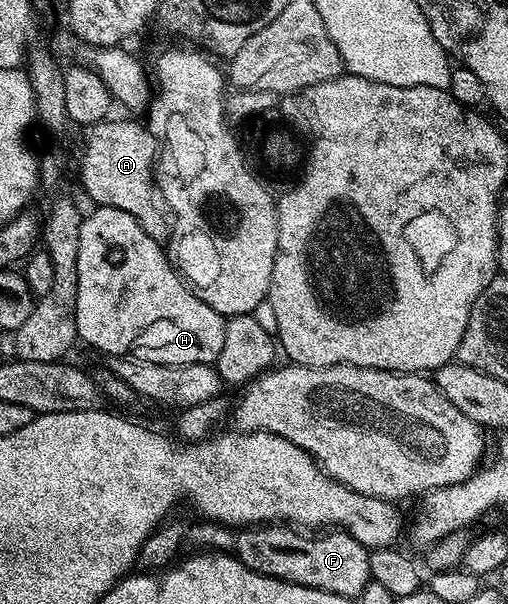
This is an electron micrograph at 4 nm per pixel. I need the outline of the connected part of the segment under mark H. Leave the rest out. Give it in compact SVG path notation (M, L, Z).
M95 206L92 211L91 215L88 213L84 217L77 240L77 312L75 313L75 323L79 333L78 341L80 343L88 342L93 349L100 350L101 353L107 354L106 356L140 358L157 364L205 364L206 362L214 364L221 352L222 345L225 344L227 323L224 315L217 313L213 308L209 308L209 304L200 300L199 295L187 285L179 271L175 269L166 249L160 242L153 240L153 236L149 236L149 232L145 232L145 228L141 228L141 224L133 215L129 212L121 212L121 208L113 208L112 206Z

